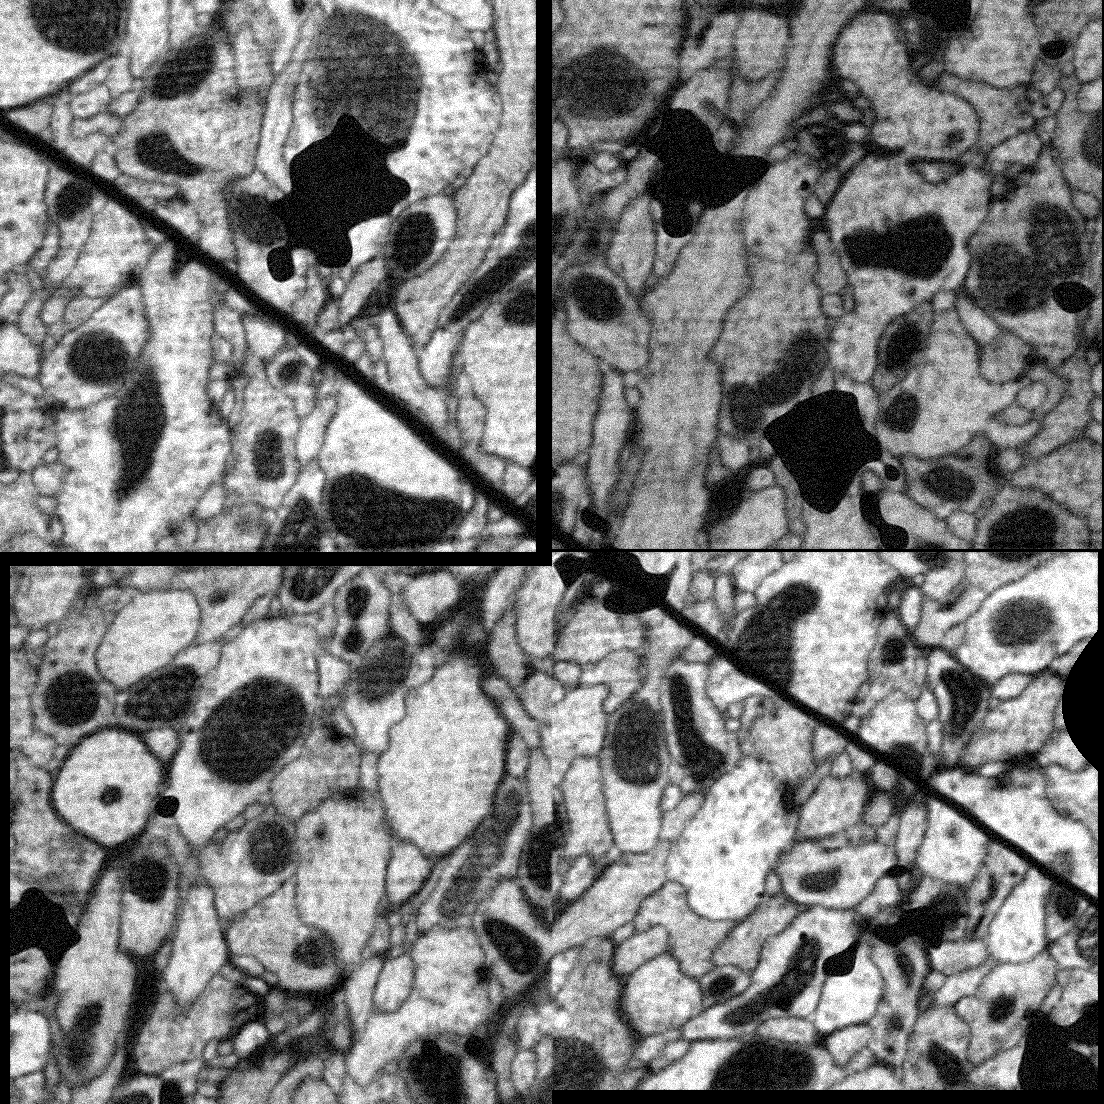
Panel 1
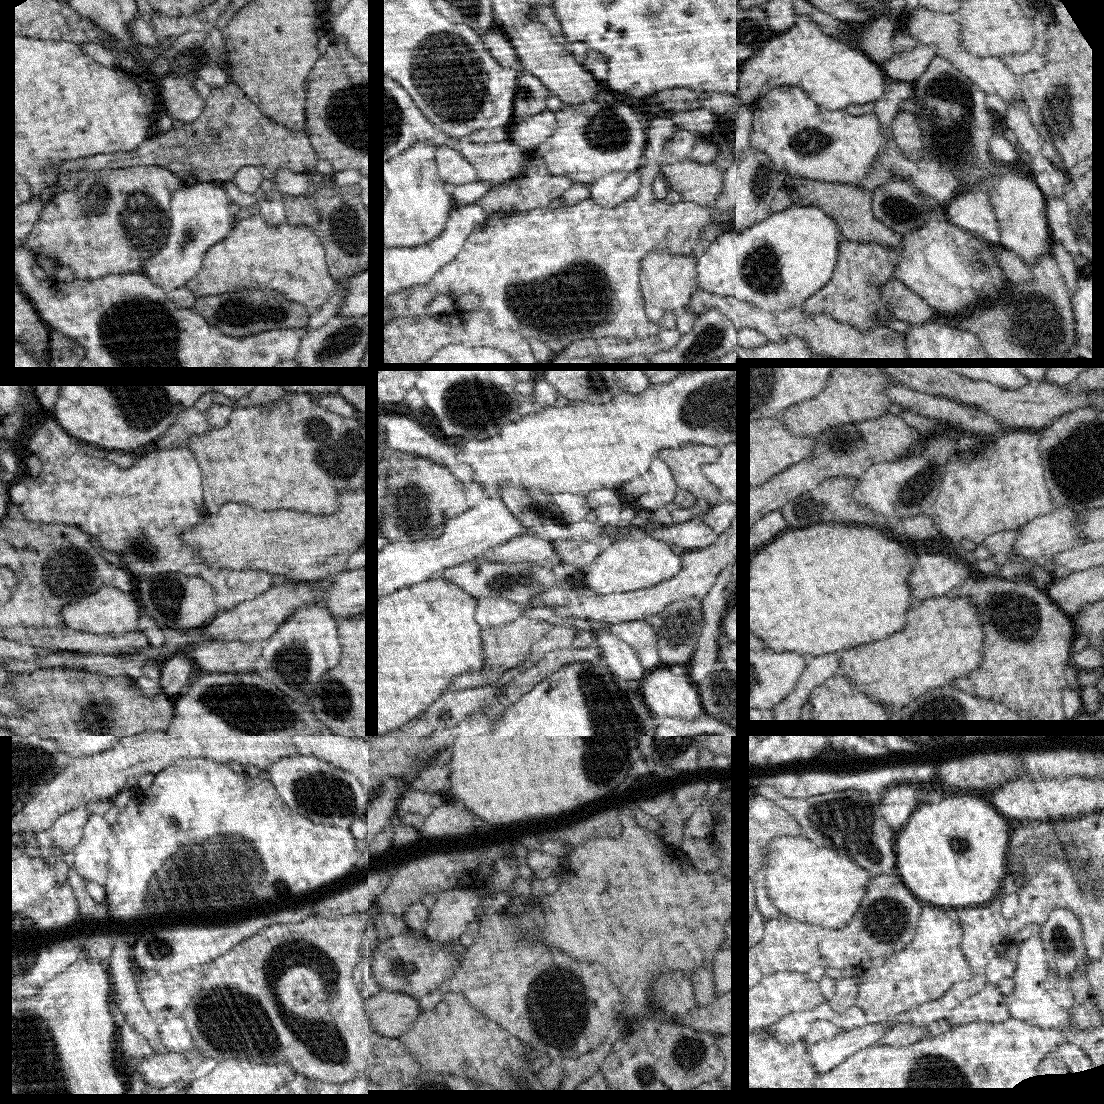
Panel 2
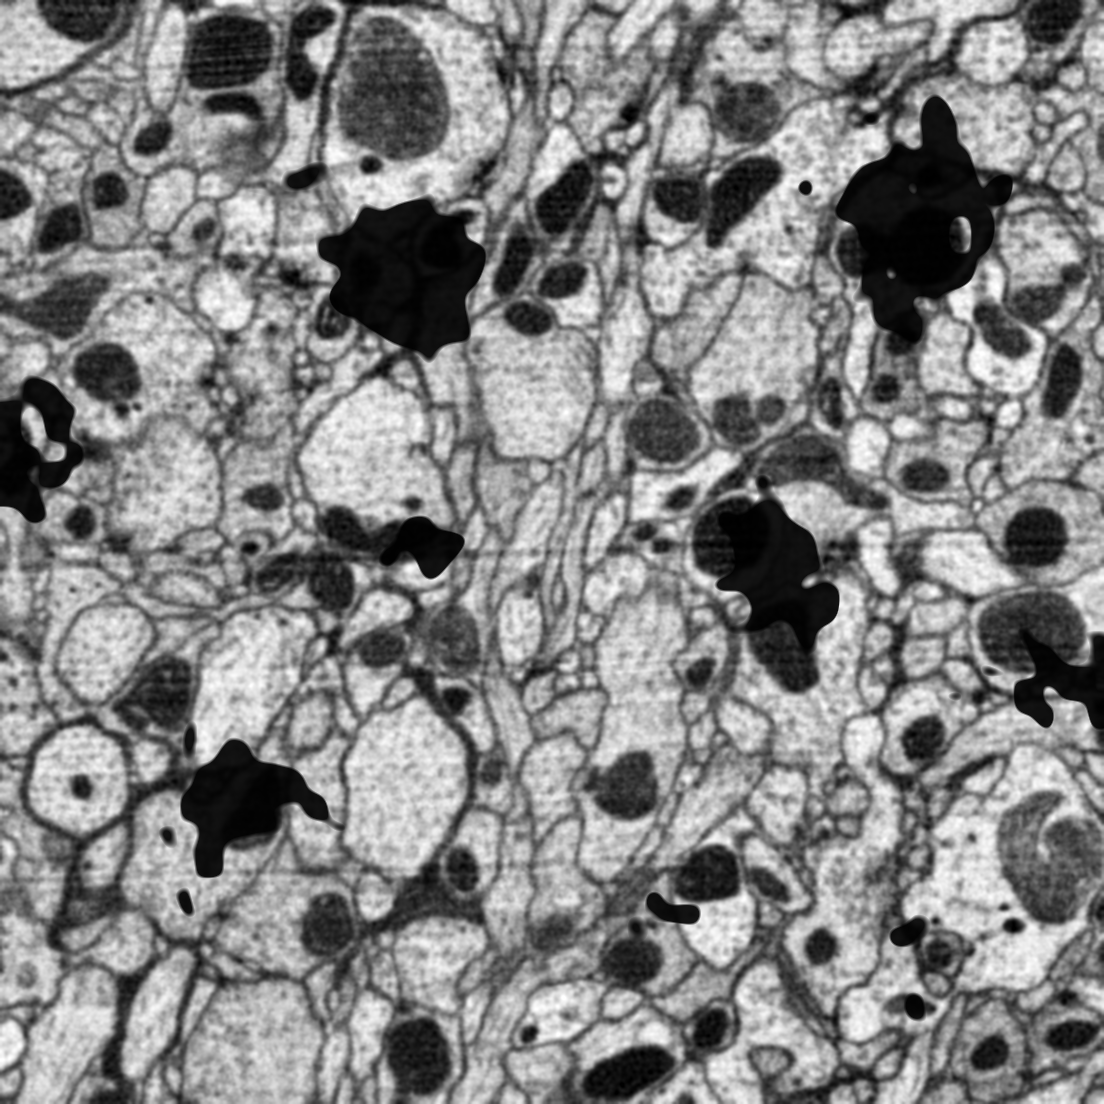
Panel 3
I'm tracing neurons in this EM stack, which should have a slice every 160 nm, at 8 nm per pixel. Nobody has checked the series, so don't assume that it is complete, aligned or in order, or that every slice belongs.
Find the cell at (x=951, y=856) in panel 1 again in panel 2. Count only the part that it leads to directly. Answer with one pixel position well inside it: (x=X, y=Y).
(x=667, y=2)

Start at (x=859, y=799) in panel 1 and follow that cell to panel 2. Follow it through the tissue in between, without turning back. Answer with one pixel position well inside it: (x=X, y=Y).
(x=697, y=183)

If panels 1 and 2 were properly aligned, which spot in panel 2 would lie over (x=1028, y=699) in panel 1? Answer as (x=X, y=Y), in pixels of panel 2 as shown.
(x=510, y=39)

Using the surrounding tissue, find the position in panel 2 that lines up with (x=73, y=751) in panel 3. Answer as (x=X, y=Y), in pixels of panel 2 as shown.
(x=935, y=878)

